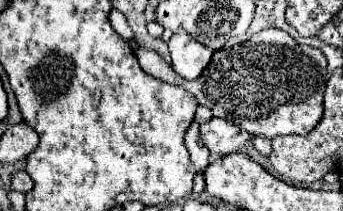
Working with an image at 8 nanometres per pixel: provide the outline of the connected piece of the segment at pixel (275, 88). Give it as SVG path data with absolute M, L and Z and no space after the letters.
M264 29L242 45L214 51L212 61L208 63L208 69L204 69L202 77L198 77L196 81L180 79L178 85L184 85L184 89L188 89L198 99L200 105L208 107L214 113L214 117L232 121L236 127L252 135L262 135L268 139L274 139L276 135L290 135L290 133L306 135L318 125L322 117L322 107L324 107L322 97L324 97L324 85L326 85L326 57L316 47L296 43L282 29Z

